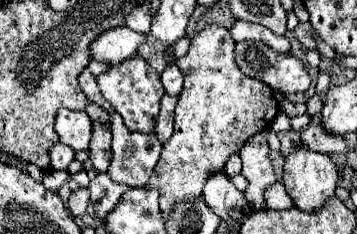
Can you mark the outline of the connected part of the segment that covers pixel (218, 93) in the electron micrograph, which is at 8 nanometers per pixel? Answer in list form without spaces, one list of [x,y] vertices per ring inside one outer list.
[[[213,22],[203,26],[191,40],[189,52],[177,60],[185,84],[175,108],[175,130],[163,144],[159,164],[145,184],[149,190],[159,190],[161,212],[167,218],[171,218],[179,202],[197,200],[207,180],[223,172],[229,156],[237,154],[253,134],[265,130],[279,112],[273,90],[259,80],[243,76],[233,60],[233,50],[235,42],[229,30]]]

